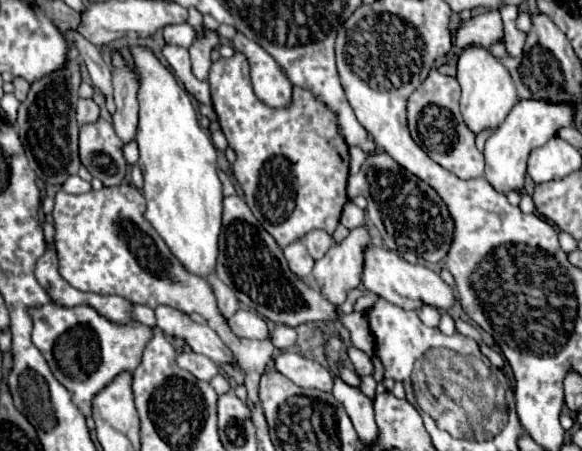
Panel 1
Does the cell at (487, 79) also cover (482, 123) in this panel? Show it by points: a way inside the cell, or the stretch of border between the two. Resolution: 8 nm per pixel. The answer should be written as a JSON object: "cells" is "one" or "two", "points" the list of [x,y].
{"cells":"one","points":[[483,114]]}

